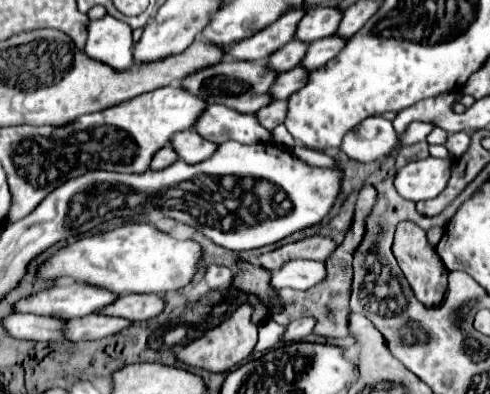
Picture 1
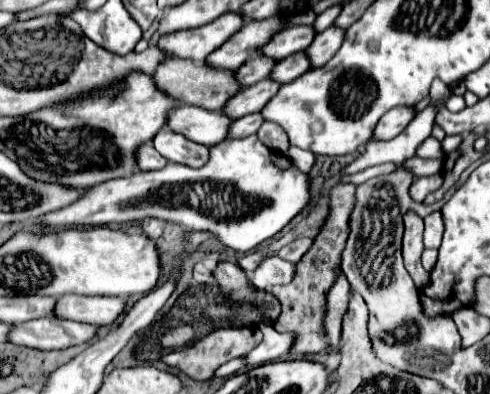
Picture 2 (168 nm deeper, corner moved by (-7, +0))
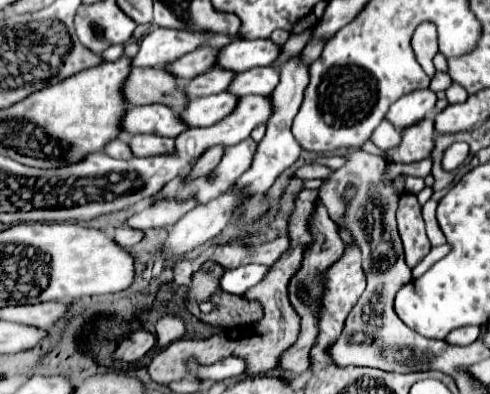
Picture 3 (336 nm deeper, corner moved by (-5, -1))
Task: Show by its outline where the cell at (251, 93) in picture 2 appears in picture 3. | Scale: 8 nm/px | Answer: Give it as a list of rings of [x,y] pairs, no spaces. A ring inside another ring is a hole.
[[[228,91],[210,97],[192,99],[190,105],[182,111],[182,117],[186,117],[186,121],[190,121],[192,127],[210,127],[228,117],[230,113],[234,113],[238,101],[240,97]]]

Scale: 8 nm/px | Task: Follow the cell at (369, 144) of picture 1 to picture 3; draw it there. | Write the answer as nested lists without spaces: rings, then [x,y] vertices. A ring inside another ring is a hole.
[[[430,89],[414,91],[414,93],[398,99],[398,103],[394,103],[388,109],[386,121],[390,121],[398,131],[408,129],[408,127],[416,125],[418,121],[422,121],[424,117],[428,117],[432,113],[434,105],[436,105],[436,93],[432,93]]]

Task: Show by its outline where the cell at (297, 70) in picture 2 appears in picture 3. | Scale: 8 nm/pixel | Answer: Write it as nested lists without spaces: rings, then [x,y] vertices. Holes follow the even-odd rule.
[[[268,65],[266,69],[250,69],[246,73],[238,73],[234,79],[234,85],[230,85],[228,91],[238,93],[238,97],[244,95],[270,95],[274,87],[280,81],[280,71]]]

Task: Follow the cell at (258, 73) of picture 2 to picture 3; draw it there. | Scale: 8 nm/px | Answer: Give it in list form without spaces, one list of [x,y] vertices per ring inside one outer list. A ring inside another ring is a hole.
[[[210,69],[198,77],[194,77],[190,83],[186,83],[186,93],[190,99],[196,97],[204,97],[204,95],[216,95],[222,93],[230,87],[230,83],[234,81],[236,73],[234,71],[226,71],[226,69]]]

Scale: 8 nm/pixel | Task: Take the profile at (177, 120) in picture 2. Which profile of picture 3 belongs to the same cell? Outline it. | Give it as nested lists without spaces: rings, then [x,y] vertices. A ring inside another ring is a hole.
[[[148,105],[148,107],[130,107],[126,113],[124,131],[130,135],[152,133],[160,137],[178,137],[190,129],[190,125],[166,105]]]

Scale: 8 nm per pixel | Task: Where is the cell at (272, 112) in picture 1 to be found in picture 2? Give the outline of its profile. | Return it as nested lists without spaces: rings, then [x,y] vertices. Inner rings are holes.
[[[256,112],[256,114],[248,114],[248,116],[242,116],[238,120],[232,122],[232,132],[228,132],[228,138],[244,138],[244,136],[252,136],[258,132],[262,124],[262,116]]]

